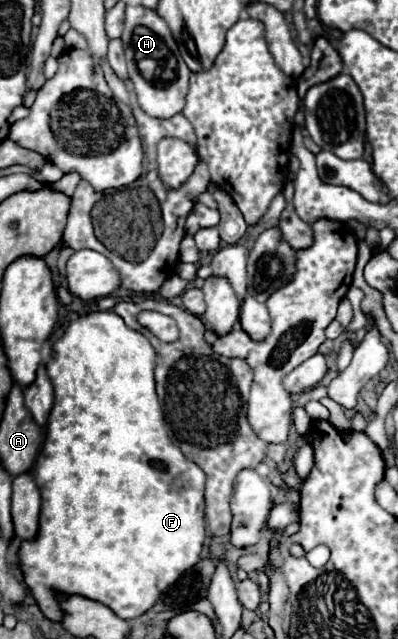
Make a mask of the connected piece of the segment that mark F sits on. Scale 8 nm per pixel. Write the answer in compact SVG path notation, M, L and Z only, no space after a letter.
M91 311L75 321L69 323L65 333L53 343L53 353L47 367L47 375L53 383L55 389L55 403L49 415L47 423L47 437L43 443L43 449L37 457L35 469L33 469L33 479L41 491L43 505L41 505L41 517L39 517L39 533L37 541L23 541L19 547L19 559L21 559L21 569L25 573L25 583L31 589L33 597L37 599L41 611L45 617L53 621L61 621L63 613L53 597L55 591L63 593L75 593L83 595L87 599L95 599L103 605L107 605L111 611L117 613L121 619L133 619L149 611L159 595L177 581L179 575L183 575L187 569L191 569L199 561L199 553L203 549L203 539L205 539L205 489L203 489L203 469L189 461L179 447L175 447L165 429L165 419L161 411L159 397L155 393L155 379L153 379L153 369L155 369L155 353L147 337L141 333L129 329L121 317L113 311Z

